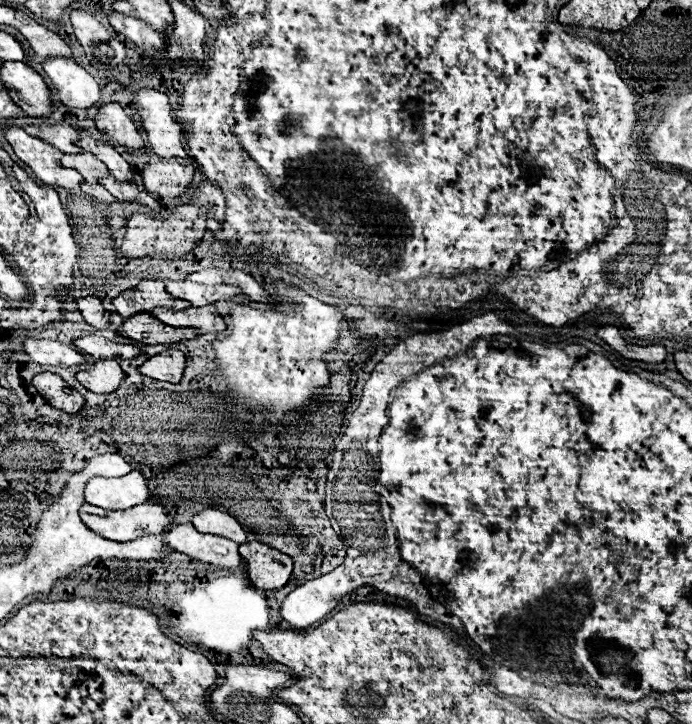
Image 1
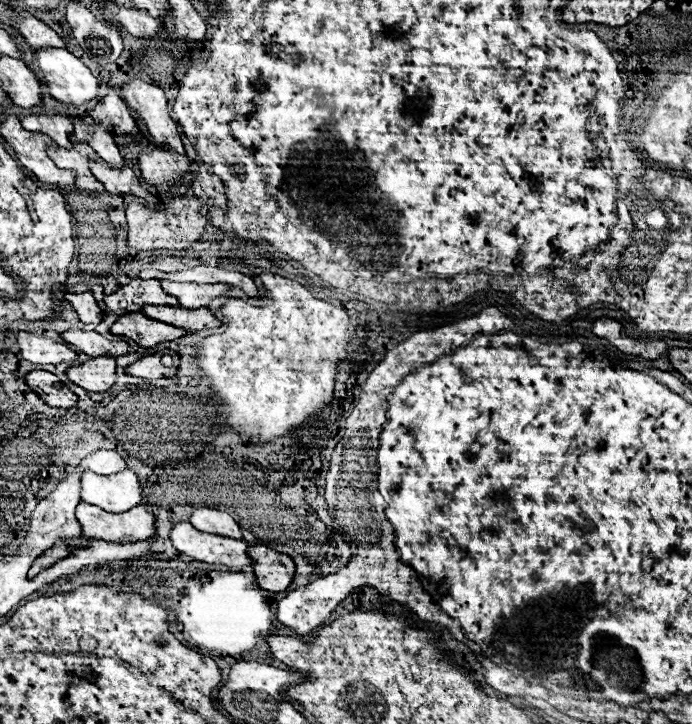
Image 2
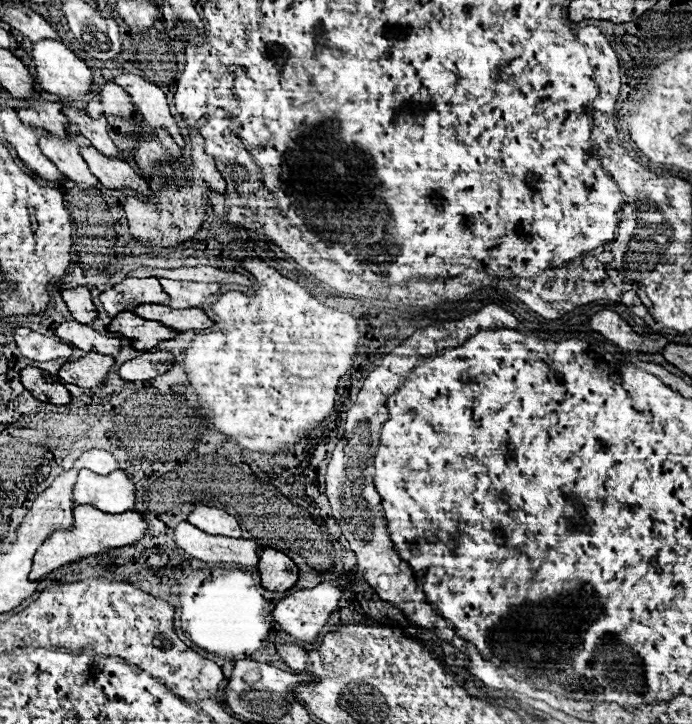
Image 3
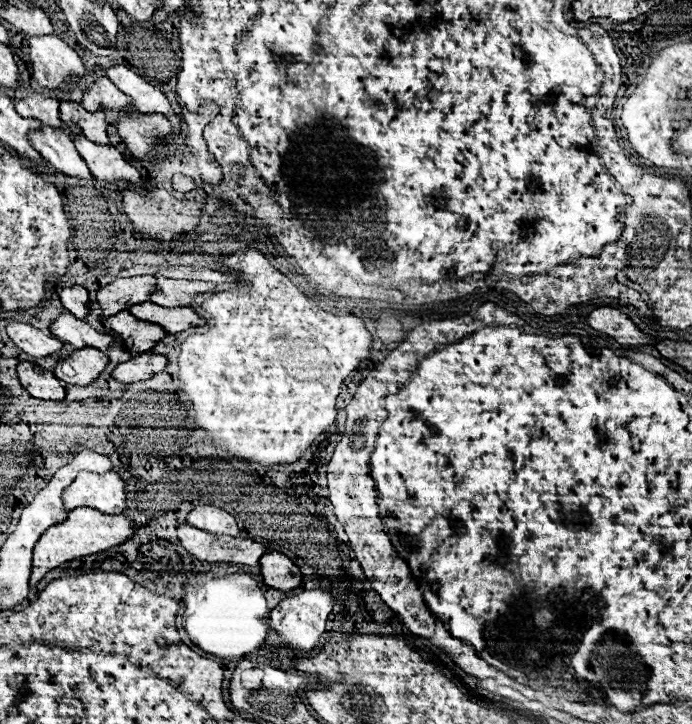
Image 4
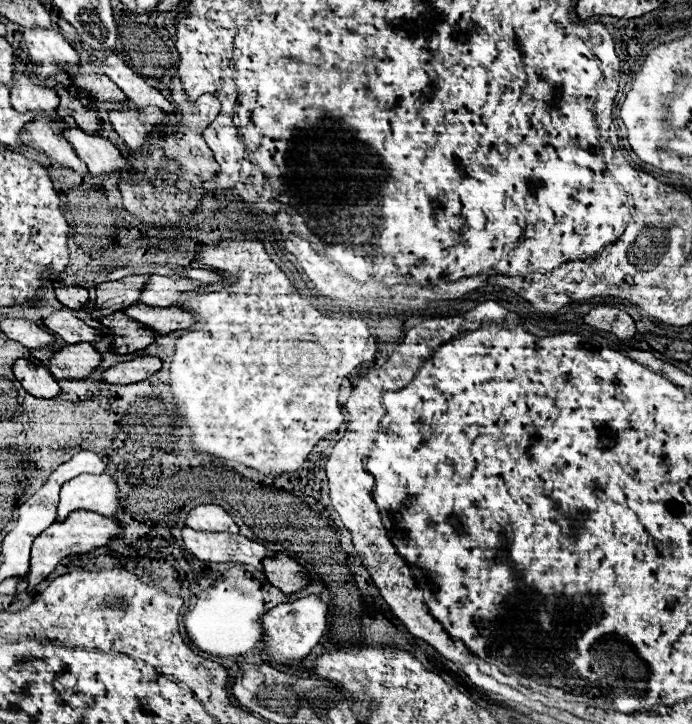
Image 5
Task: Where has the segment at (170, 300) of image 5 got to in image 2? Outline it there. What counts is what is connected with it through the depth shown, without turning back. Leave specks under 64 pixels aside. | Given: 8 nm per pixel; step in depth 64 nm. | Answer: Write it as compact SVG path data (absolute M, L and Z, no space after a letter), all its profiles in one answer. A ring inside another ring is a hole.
M162 280L162 288L180 300L178 306L182 308L200 308L208 306L208 302L216 296L222 296L230 286L220 286L220 284L194 284L194 282L170 282Z

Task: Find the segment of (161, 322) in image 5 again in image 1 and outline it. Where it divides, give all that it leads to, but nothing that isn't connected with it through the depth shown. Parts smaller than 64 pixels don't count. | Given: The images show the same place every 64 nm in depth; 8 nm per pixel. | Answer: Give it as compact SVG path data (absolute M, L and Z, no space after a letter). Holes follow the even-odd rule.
M214 306L186 308L186 310L154 308L150 314L174 328L200 328L202 332L222 332L226 328L226 322L222 320L222 316L216 312Z

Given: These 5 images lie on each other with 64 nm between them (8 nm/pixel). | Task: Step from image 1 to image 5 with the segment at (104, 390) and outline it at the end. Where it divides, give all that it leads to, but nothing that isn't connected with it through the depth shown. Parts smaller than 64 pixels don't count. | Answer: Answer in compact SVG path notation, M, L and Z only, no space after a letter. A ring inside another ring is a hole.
M78 342L52 352L48 370L54 378L88 378L100 360L102 356L88 342Z

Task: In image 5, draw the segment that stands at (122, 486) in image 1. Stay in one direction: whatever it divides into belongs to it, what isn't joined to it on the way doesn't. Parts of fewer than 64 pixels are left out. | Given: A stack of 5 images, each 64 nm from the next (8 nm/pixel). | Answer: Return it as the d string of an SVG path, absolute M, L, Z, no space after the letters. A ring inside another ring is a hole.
M80 474L66 482L60 492L56 522L64 522L74 510L112 516L118 510L116 482L108 474Z

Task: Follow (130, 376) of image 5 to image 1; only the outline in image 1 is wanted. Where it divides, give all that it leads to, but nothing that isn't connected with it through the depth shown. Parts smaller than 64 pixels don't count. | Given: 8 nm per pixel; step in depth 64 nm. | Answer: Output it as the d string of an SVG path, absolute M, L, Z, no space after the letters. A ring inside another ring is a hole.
M164 350L158 356L152 356L142 366L138 366L138 372L164 382L178 382L184 372L186 358L180 350Z

